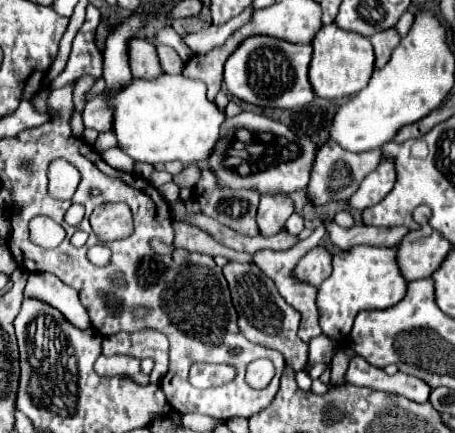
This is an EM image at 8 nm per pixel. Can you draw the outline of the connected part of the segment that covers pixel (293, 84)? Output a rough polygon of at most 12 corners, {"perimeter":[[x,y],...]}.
{"perimeter":[[249,37],[225,63],[251,105],[313,101],[311,45]]}

